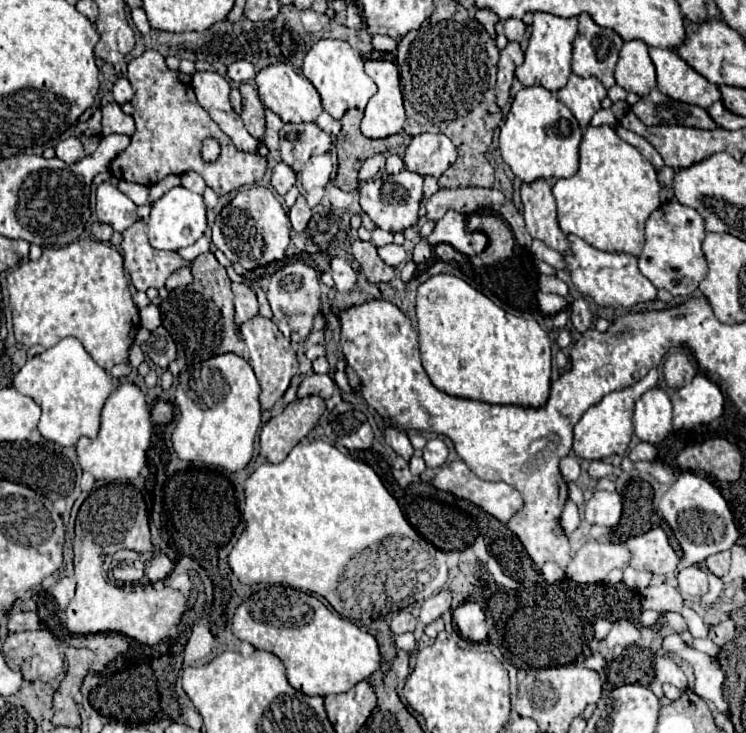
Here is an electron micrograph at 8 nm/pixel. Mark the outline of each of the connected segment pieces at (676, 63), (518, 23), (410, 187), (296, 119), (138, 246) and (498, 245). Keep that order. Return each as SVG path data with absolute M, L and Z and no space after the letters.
M649 47L649 55L657 69L657 89L661 93L703 109L721 99L719 87L689 67L673 49Z
M505 19L503 33L505 33L507 41L521 41L525 35L525 23L521 19Z
M401 171L397 175L385 175L381 179L367 181L361 185L361 207L371 217L371 221L383 231L405 231L413 227L419 219L419 205L423 199L423 177L411 171Z
M285 63L269 65L257 73L255 81L257 81L257 91L259 91L263 105L271 109L273 113L277 113L283 119L283 123L313 123L323 111L319 93L313 87L313 83L307 77L303 77L299 69L291 65L285 65Z
M141 219L123 231L121 253L125 259L125 271L137 291L147 291L149 287L161 289L169 275L183 267L191 267L191 263L177 251L153 249L147 239L147 223Z
M473 215L473 217L469 217L467 227L469 227L469 231L485 233L489 239L485 251L475 257L467 257L467 261L481 267L481 265L493 265L493 261L503 261L503 259L511 257L515 237L513 237L513 231L509 229L509 223L503 217Z

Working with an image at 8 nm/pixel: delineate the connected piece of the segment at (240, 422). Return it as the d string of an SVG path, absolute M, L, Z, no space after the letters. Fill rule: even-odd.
M233 353L211 357L181 371L175 393L179 419L171 433L179 459L231 473L245 469L253 457L255 437L261 426L259 391L257 377L249 363Z

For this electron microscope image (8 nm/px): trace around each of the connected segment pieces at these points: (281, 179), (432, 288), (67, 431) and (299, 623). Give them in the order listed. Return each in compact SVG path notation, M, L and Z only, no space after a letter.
M277 163L271 171L271 185L279 195L285 195L295 185L295 173L285 163Z
M435 275L417 289L417 329L431 383L453 397L543 407L551 387L551 341L533 319L515 317L455 275Z
M67 337L55 347L29 359L13 379L19 393L29 395L41 409L39 431L47 441L61 447L75 445L79 437L95 439L101 423L101 409L113 391L111 375L107 375L85 351L79 339Z
M265 587L253 593L249 599L245 599L235 611L233 635L241 641L251 643L255 649L263 649L277 655L287 669L287 679L291 687L305 695L325 697L331 693L345 693L355 683L367 679L371 673L379 669L379 649L373 635L357 627L351 619L345 619L339 613L327 609L315 595L291 587Z

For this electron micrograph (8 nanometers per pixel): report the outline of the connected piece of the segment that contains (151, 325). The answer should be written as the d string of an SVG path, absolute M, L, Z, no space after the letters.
M151 303L151 305L147 305L145 309L141 309L139 313L141 313L141 325L143 325L145 329L155 331L155 329L161 325L161 315L159 315L159 309L157 309L153 303Z

